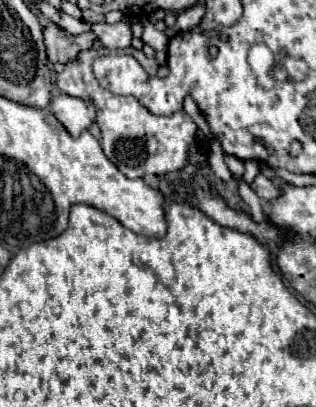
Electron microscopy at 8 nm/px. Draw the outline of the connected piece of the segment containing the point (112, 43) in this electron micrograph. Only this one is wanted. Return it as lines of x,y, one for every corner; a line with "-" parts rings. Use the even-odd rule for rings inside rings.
124,17
122,21
114,23
114,25
108,25
108,23
96,23
96,25
90,25
94,35
102,41
104,47
108,49
124,49
124,47
130,47
130,41
132,41
132,25
130,21

